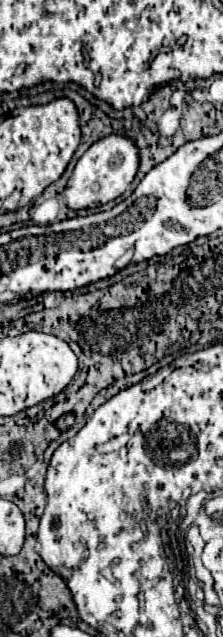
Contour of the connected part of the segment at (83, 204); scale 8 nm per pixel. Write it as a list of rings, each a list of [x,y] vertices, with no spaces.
[[[110,135],[96,141],[78,159],[74,173],[68,179],[68,185],[64,189],[68,209],[86,211],[100,205],[108,205],[110,201],[118,199],[128,189],[128,185],[136,177],[136,171],[138,171],[138,147],[134,145],[134,141],[120,135]]]

